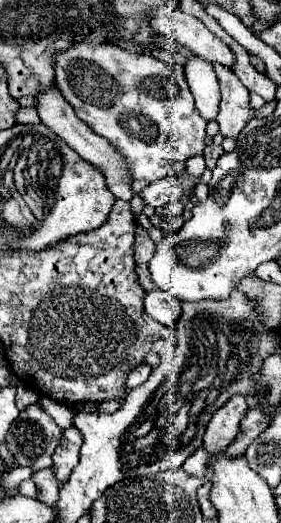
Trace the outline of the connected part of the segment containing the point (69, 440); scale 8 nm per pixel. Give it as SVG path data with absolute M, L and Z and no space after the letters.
M77 427L63 429L61 443L53 453L53 469L61 483L69 479L71 469L79 463L79 447L81 447L81 433L77 433Z

